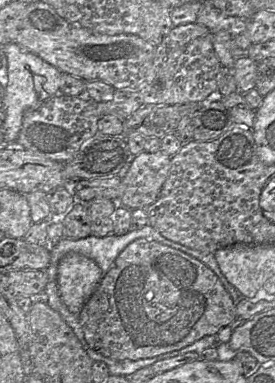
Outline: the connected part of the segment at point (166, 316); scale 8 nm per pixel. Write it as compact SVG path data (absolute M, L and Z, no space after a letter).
M145 238L136 239L119 254L78 316L89 347L114 360L152 358L179 350L205 336L216 335L237 318L236 303L208 266L182 251Z

